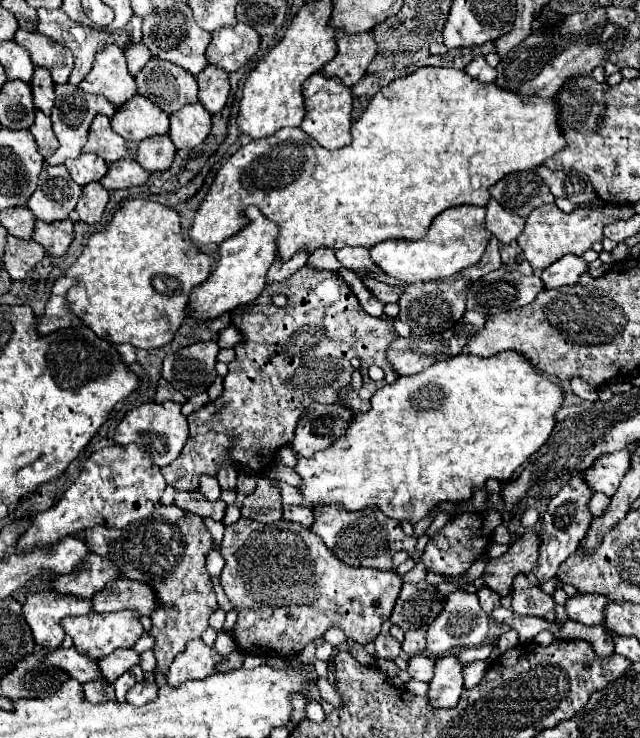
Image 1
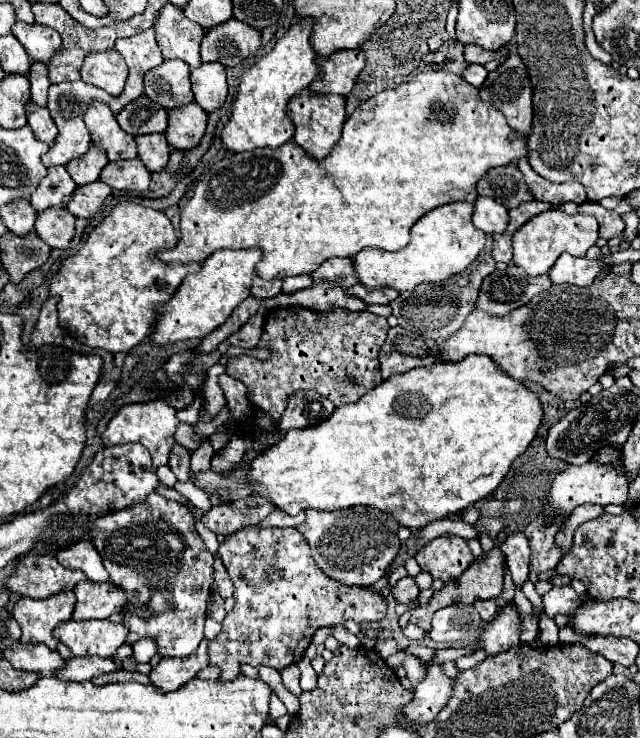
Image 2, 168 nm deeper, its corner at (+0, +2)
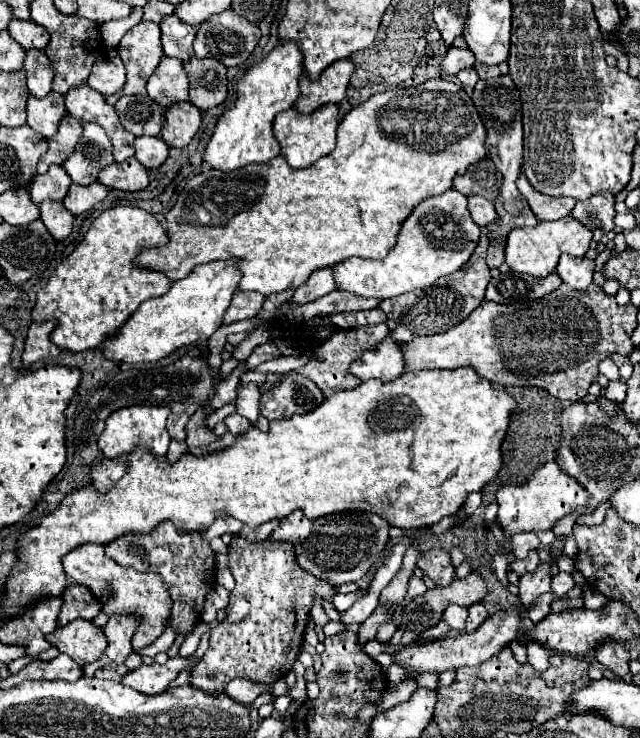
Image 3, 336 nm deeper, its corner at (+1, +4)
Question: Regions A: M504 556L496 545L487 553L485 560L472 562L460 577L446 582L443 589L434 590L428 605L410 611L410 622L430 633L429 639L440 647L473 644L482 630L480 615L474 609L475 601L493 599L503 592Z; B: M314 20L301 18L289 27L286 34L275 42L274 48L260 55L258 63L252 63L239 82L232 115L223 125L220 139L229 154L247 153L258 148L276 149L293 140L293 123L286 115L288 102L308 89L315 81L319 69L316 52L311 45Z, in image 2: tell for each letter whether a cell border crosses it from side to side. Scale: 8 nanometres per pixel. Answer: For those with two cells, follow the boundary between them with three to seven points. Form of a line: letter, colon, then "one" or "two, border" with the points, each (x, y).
A: two, border (473, 604), (454, 603), (440, 608), (430, 620), (429, 631)
B: one

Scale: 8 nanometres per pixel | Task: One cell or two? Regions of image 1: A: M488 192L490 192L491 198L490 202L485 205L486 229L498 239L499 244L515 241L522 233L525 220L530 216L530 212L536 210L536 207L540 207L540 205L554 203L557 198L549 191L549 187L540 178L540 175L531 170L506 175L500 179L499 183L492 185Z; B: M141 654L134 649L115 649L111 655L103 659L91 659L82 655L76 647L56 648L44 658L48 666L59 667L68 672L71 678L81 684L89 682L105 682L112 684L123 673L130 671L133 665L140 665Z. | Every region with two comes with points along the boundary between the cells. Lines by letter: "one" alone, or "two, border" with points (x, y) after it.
A: two, border (491, 198), (503, 208), (518, 214), (524, 220)
B: two, border (99, 660), (99, 669), (107, 682)

